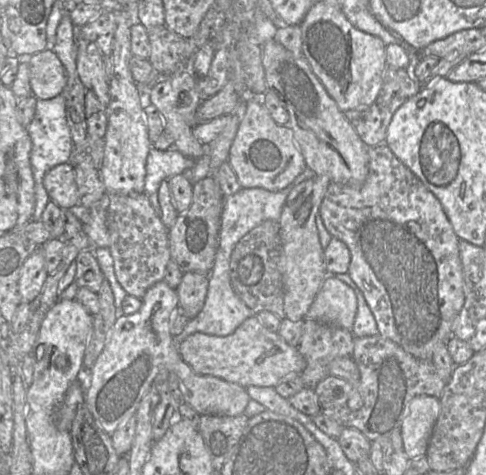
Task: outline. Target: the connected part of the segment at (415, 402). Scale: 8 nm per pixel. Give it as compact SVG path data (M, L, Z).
M422 394L411 400L400 429L403 451L410 459L425 456L440 408L439 399L431 395Z

